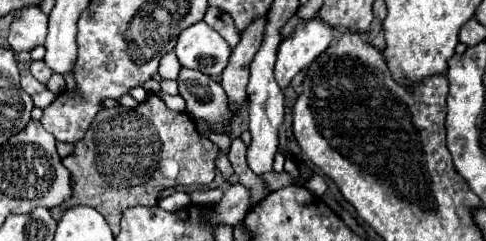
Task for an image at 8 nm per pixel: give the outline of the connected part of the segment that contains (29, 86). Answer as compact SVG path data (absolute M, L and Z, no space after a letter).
M23 66L23 68L21 68L21 88L23 88L27 94L35 94L35 92L41 92L45 86L31 76L31 72L29 72L27 66Z

